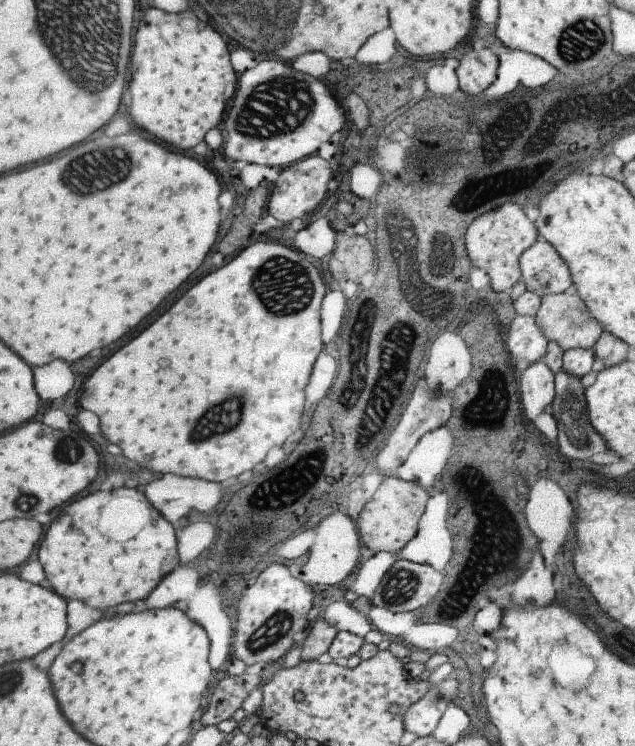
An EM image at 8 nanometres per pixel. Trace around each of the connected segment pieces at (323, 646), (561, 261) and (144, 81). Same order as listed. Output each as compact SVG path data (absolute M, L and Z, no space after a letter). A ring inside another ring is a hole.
M322 616L316 617L309 638L306 638L304 646L302 646L301 660L326 659L330 646L339 631L337 627L330 625Z
M549 241L536 242L521 258L522 280L527 290L540 297L564 293L574 285L572 271L560 252Z
M155 6L137 28L131 90L135 94L131 116L137 126L175 148L193 150L205 140L209 130L223 122L237 92L237 74L231 66L229 46L197 14L169 14Z

